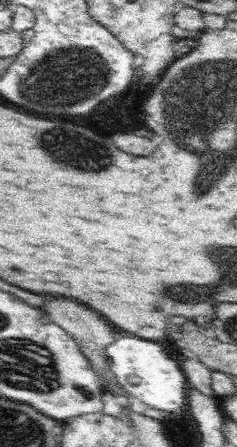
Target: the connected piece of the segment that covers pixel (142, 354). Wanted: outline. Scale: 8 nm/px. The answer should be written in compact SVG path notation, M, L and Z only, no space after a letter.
M119 333L112 343L108 343L102 354L107 357L108 366L111 369L116 382L125 391L125 396L130 395L142 403L162 411L176 413L187 405L187 397L184 396L186 381L180 371L174 355L156 341L148 341L126 333Z

